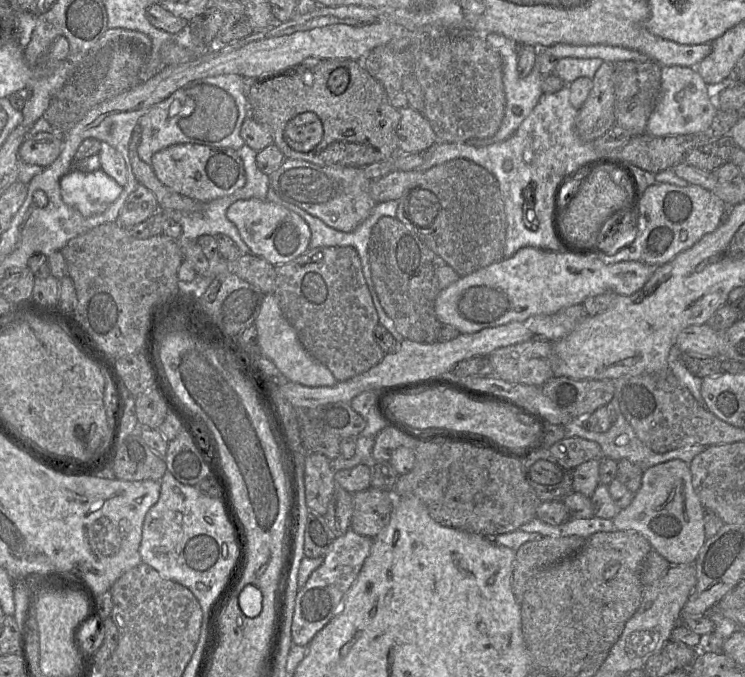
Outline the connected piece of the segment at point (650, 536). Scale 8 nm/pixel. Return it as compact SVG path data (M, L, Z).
M671 460L644 471L639 490L626 508L613 519L619 531L635 531L645 537L653 550L664 557L671 566L694 563L707 540L704 533L703 507L692 484L688 463Z

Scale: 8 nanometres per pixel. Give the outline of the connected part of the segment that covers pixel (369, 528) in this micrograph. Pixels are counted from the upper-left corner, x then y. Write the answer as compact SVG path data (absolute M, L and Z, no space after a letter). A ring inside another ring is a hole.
M374 487L356 492L352 497L351 529L373 539L389 522L395 498L392 493Z

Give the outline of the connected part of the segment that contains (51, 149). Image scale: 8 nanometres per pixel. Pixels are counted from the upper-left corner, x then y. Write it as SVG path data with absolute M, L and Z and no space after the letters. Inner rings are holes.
M40 132L25 138L19 147L18 157L25 163L46 168L57 159L61 150L62 140L57 132Z

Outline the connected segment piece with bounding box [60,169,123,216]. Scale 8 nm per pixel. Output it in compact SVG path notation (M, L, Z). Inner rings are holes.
M71 169L61 178L60 184L63 201L84 216L92 216L105 211L118 198L123 189L101 169L93 172ZM71 182L78 182L78 187L83 187L88 194L97 199L95 207L75 205L75 201L69 195L69 184Z

